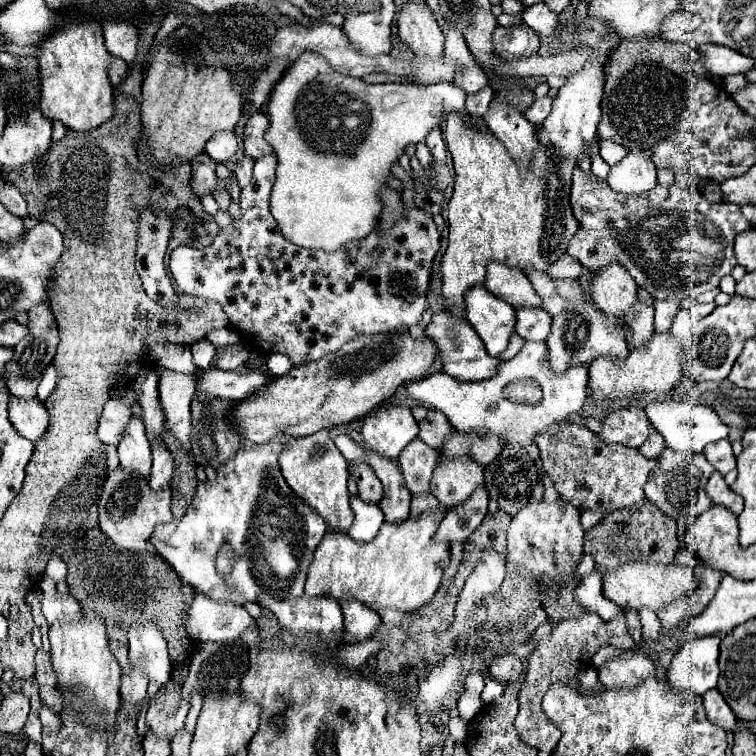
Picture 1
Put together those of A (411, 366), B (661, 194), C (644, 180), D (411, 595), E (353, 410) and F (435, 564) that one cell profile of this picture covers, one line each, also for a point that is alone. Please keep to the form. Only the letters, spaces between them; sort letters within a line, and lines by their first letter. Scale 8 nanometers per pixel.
A E
B
C
D F

